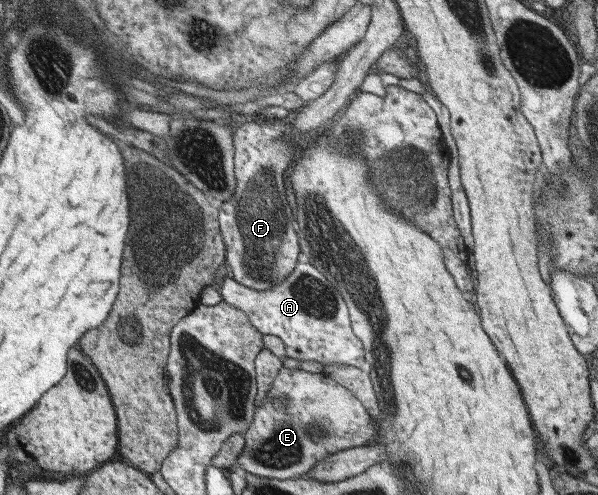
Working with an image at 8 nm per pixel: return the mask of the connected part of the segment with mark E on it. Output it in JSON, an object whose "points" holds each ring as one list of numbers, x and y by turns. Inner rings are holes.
{"points":[[280,367,272,379,260,406,254,405,254,417,248,431,244,431,244,447,236,457,234,469,240,473,259,475,262,478,296,479,311,472,316,461,344,448,361,447,366,440,332,440,332,438,366,438,374,436,374,424,368,418,367,408,347,389,322,373],[311,430,318,430,312,435]]}

